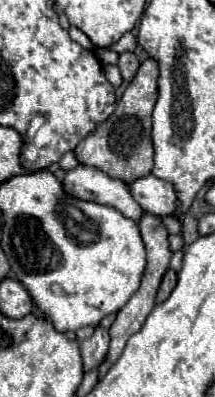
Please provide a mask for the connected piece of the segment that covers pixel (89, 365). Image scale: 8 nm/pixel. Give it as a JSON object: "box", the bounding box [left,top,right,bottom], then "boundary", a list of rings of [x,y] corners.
{"box":[81,326,109,372],"boundary":[[[101,326],[95,328],[95,334],[81,342],[81,358],[83,358],[83,370],[91,372],[97,370],[101,360],[105,358],[109,348],[109,332]]]}

